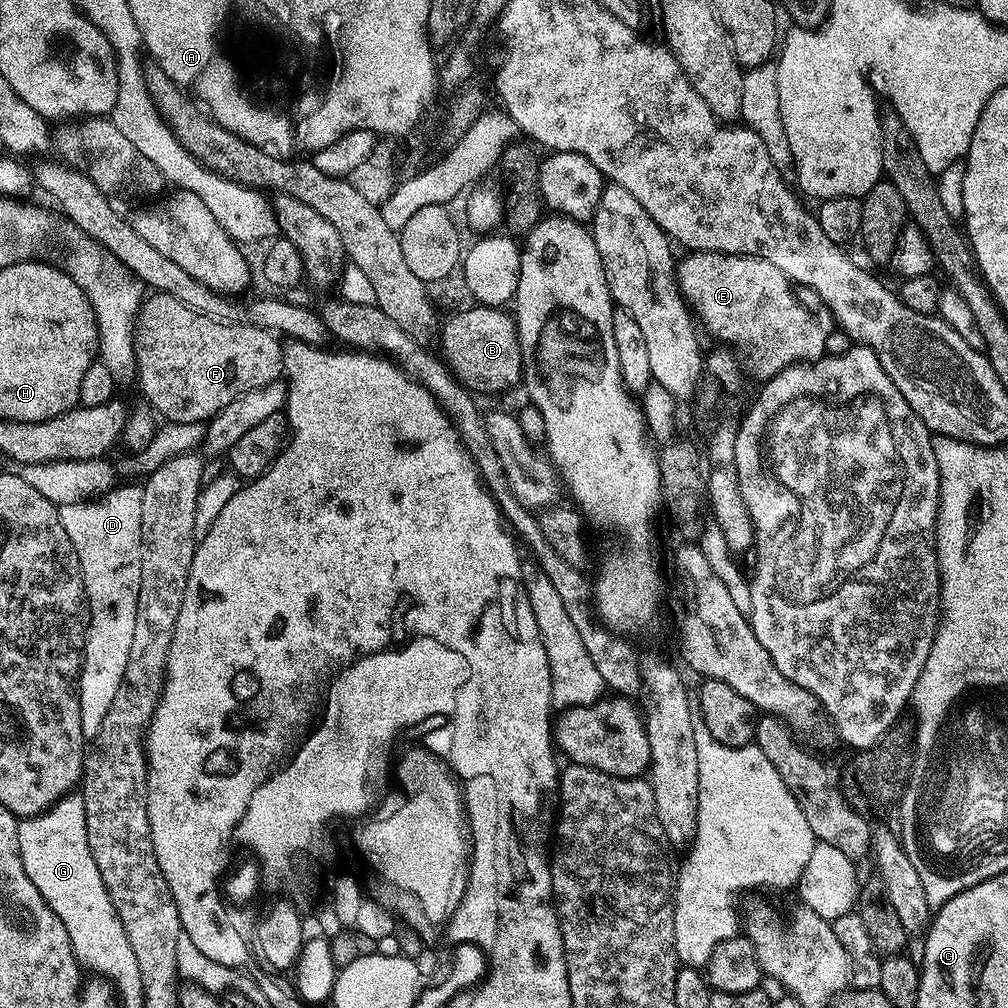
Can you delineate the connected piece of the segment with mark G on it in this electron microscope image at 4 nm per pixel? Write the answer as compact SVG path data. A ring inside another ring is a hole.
M83 795L62 797L40 815L21 819L16 829L26 875L66 928L76 959L85 969L97 968L100 974L112 972L112 920L116 911L102 882L102 874L98 874L94 854L90 854Z

